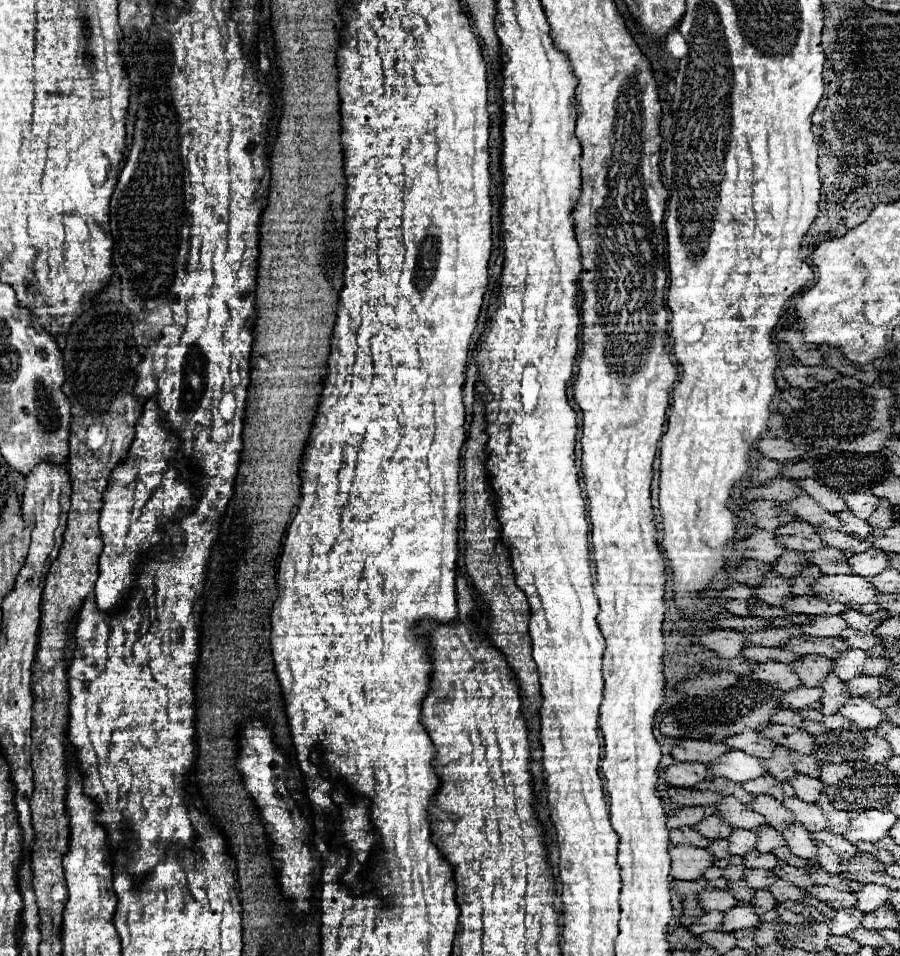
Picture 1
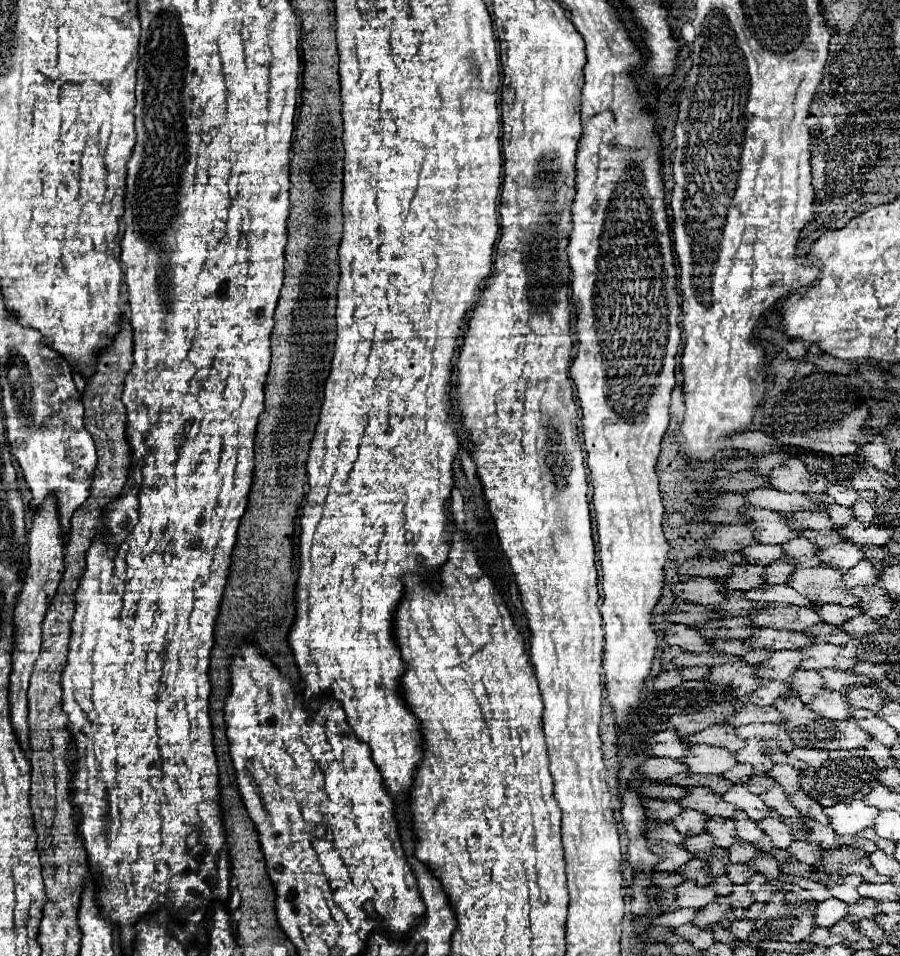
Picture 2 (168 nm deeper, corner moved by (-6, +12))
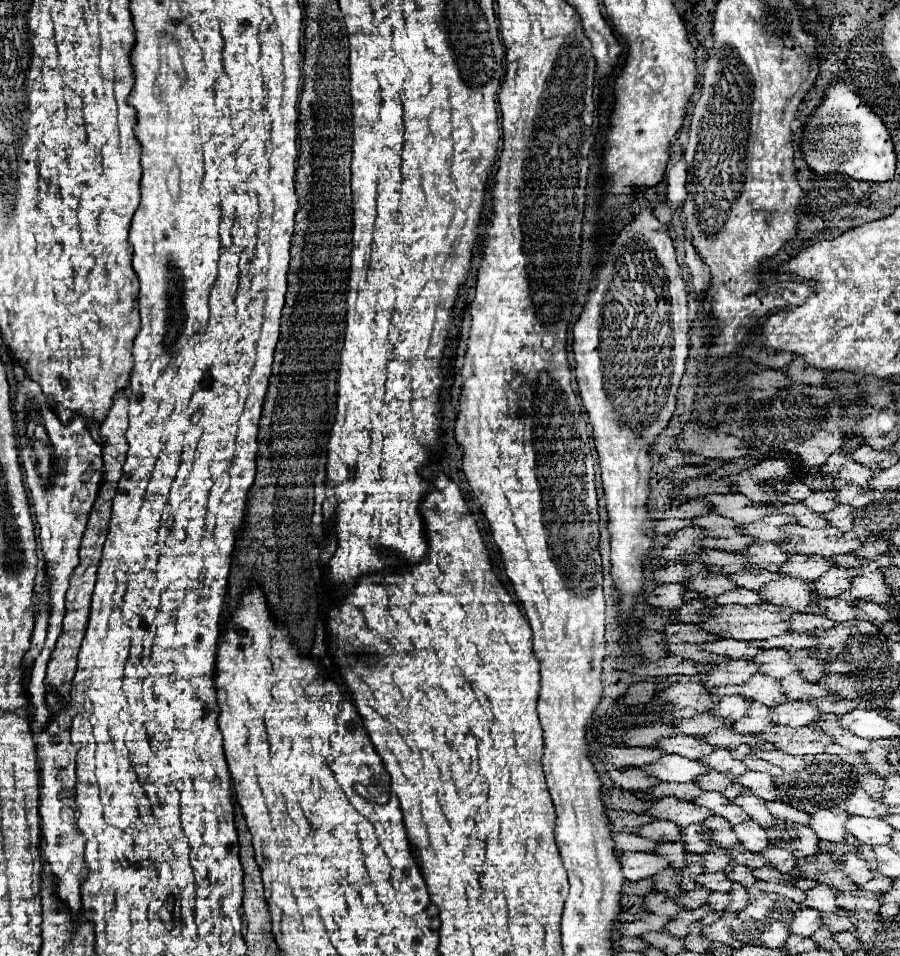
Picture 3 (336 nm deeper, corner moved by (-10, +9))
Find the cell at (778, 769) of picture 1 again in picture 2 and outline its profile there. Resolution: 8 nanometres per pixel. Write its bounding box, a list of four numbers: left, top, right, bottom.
[734,740,774,772]

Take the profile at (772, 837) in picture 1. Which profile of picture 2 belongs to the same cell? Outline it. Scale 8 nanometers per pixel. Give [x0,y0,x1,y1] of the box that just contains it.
[732,812,764,842]

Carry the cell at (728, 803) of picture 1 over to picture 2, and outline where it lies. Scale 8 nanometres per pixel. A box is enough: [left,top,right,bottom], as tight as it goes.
[678,788,736,818]

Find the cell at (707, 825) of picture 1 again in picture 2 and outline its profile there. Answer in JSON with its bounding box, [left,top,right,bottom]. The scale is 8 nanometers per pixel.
[672,810,708,834]

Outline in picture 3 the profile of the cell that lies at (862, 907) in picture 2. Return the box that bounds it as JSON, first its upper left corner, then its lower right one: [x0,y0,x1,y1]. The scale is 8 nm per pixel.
[824,913,852,931]

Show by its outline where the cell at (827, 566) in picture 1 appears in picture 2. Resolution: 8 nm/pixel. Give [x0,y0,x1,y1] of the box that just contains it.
[782,538,822,566]

